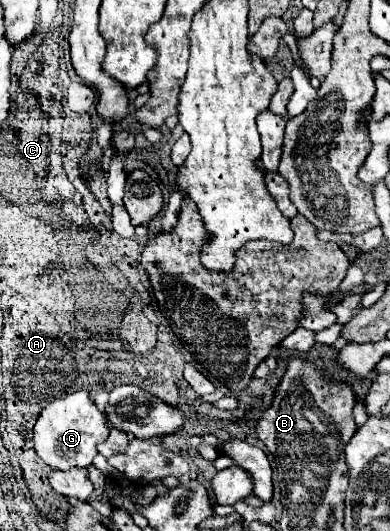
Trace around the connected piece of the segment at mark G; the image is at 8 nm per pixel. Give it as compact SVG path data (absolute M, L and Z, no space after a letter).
M85 389L71 393L67 397L51 401L33 427L33 443L37 455L51 467L59 471L67 471L71 467L89 467L93 457L97 455L97 445L103 443L109 435L107 417L97 409L95 403L89 401L89 393Z

